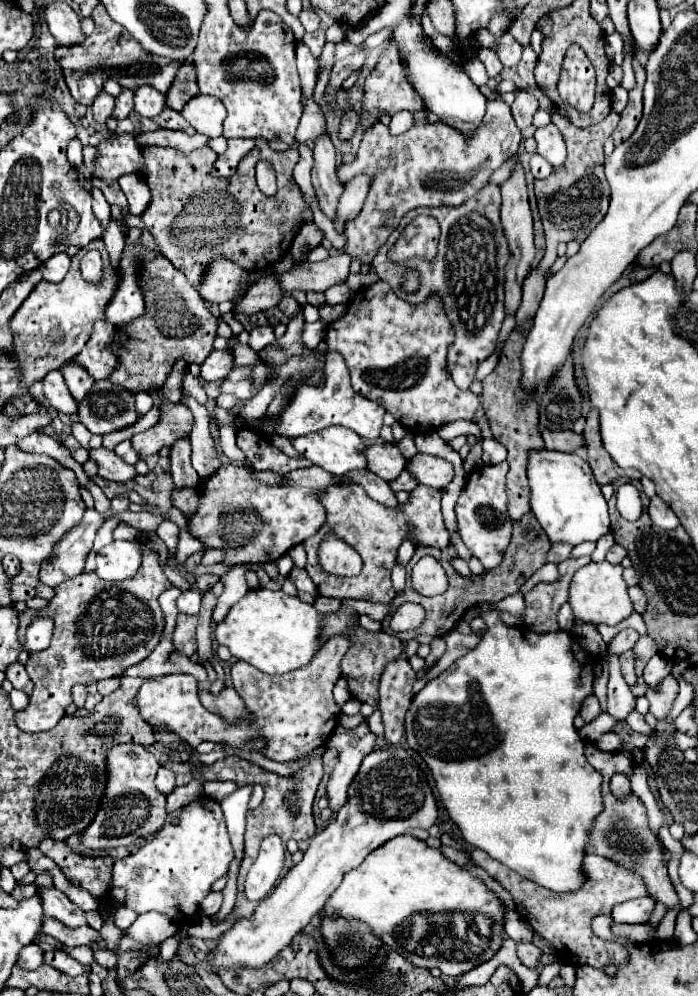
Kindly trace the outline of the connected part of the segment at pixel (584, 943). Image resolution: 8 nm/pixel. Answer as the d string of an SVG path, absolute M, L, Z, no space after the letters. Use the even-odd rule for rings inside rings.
M479 848L471 850L471 858L477 866L485 868L489 872L489 876L495 878L505 890L511 892L519 914L531 924L531 928L539 936L543 936L545 940L549 940L555 946L555 950L559 952L557 956L561 960L571 962L571 964L577 962L577 966L593 966L593 968L603 968L605 964L617 966L627 960L627 950L621 944L605 942L591 932L591 920L599 914L611 914L611 908L619 902L645 896L645 884L637 874L625 870L621 864L615 864L607 858L587 854L583 858L585 886L581 886L581 890L577 890L577 892L557 894L553 890L545 890L545 888L537 886L535 882L523 878L521 874L517 874L511 868L507 868L505 864L493 860L489 854L485 854Z

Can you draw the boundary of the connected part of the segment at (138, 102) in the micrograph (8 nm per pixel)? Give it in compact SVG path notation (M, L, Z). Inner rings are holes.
M141 86L135 90L135 110L145 118L157 118L161 110L165 110L165 96L151 86Z

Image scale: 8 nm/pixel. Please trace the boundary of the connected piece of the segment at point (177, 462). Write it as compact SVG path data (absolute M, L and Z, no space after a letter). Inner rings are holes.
M179 438L171 448L171 474L175 486L197 486L199 476L191 466L191 444L189 438Z

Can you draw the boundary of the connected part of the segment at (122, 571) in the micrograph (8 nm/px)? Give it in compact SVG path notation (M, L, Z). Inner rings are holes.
M111 542L97 552L97 576L103 580L127 580L141 564L137 542Z

